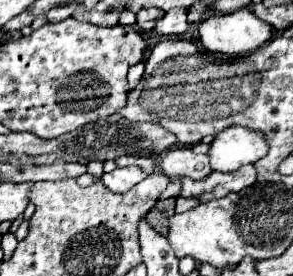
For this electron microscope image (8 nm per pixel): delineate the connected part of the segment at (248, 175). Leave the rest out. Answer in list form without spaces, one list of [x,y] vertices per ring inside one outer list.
[[[241,166],[241,170],[233,174],[221,174],[213,172],[211,176],[203,180],[191,180],[191,178],[181,178],[183,188],[179,196],[195,196],[199,200],[211,200],[211,198],[221,198],[229,192],[239,192],[245,186],[251,186],[257,180],[255,166]]]

